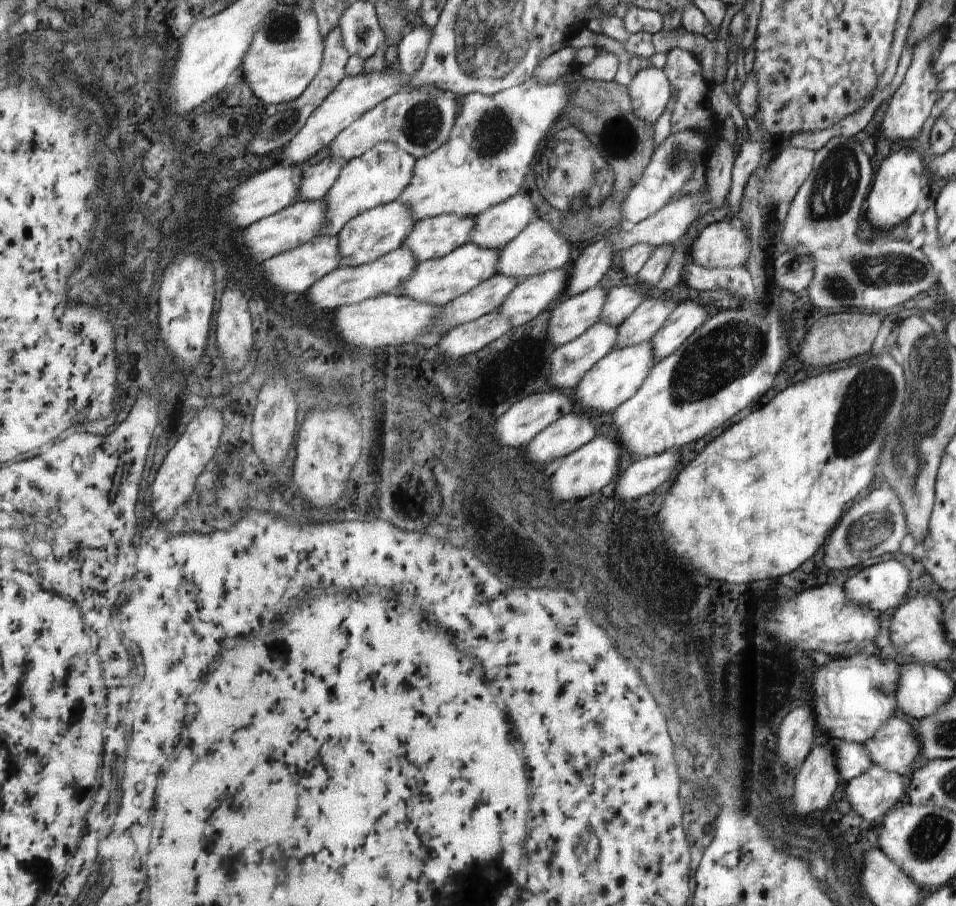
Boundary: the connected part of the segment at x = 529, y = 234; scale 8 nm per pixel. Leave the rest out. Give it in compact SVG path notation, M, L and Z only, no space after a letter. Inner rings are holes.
M535 217L516 239L499 249L500 262L496 264L496 273L506 278L514 276L520 283L545 271L562 268L571 258L571 245L572 242L564 238L558 230L554 230L548 220L539 220Z

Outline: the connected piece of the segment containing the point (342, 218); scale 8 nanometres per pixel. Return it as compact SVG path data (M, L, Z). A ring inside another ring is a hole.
M390 142L376 144L362 156L348 161L325 197L328 202L328 220L324 220L324 228L320 230L322 235L337 236L356 216L399 199L415 175L417 163L414 156Z

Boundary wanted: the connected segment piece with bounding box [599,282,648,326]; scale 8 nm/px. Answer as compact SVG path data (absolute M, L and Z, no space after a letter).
M616 282L615 287L608 292L608 300L604 304L599 322L619 326L647 297L646 292L639 289L638 284L624 285Z

